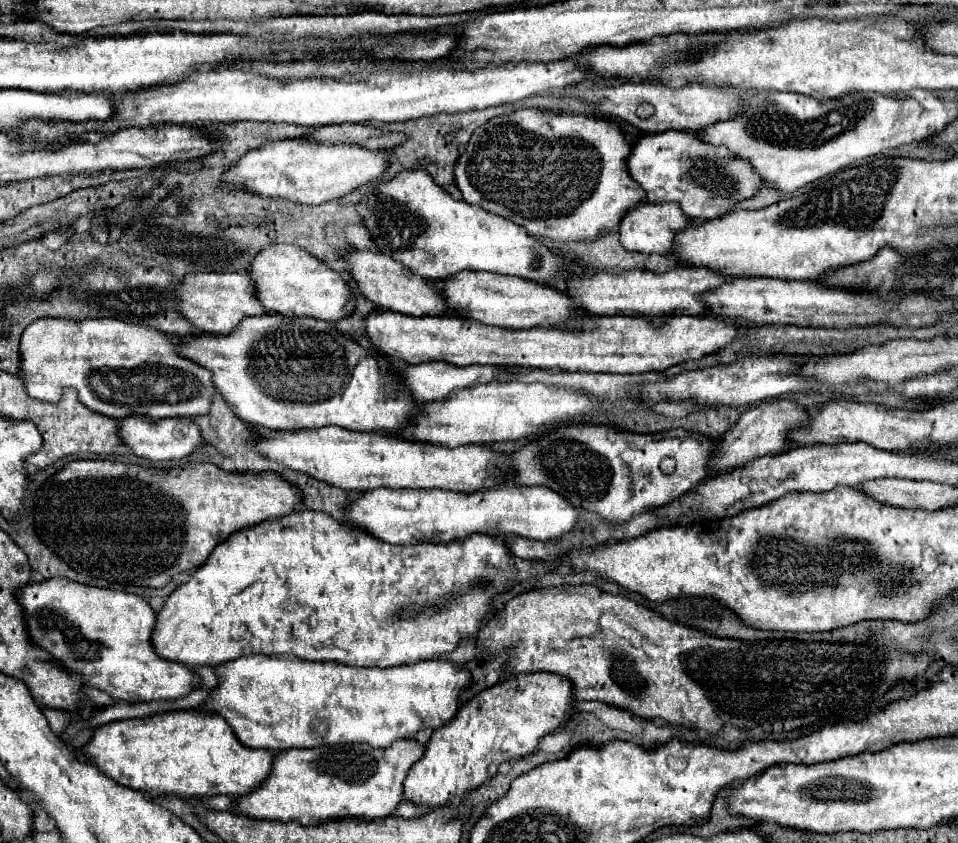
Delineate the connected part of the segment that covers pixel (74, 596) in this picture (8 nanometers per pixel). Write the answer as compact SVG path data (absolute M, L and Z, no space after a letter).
M50 578L40 584L26 584L20 604L30 638L50 652L62 668L78 672L88 686L104 690L114 700L130 704L178 700L200 686L192 668L156 654L152 646L156 612L138 594Z

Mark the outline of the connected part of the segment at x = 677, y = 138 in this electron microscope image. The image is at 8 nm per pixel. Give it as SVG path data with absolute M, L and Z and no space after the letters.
M694 132L644 134L628 158L630 176L646 190L652 204L678 202L696 222L726 216L734 204L754 198L766 184L748 160L736 158L728 148L704 142Z

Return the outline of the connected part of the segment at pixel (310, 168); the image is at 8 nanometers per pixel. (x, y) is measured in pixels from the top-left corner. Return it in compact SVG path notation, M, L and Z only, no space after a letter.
M278 140L252 150L234 164L224 176L230 184L242 184L246 190L270 196L288 198L300 204L324 204L340 200L360 186L376 184L390 166L390 154L386 150L370 150L358 144L326 144L312 140Z

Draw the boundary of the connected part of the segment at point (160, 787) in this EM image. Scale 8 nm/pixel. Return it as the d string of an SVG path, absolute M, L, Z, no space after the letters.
M170 710L164 714L154 714L146 718L118 720L94 730L92 740L84 746L84 752L92 762L112 780L122 786L146 792L150 796L158 794L178 794L178 796L244 796L250 794L266 776L270 774L270 764L274 764L274 754L270 750L250 750L246 748L218 714L200 710Z

